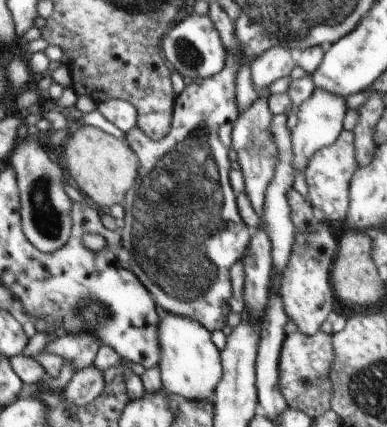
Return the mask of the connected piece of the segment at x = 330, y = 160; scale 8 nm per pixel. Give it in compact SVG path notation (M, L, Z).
M342 130L337 140L328 147L320 148L304 170L311 206L325 224L342 222L349 210L349 187L352 174L359 168L355 158L353 132Z

